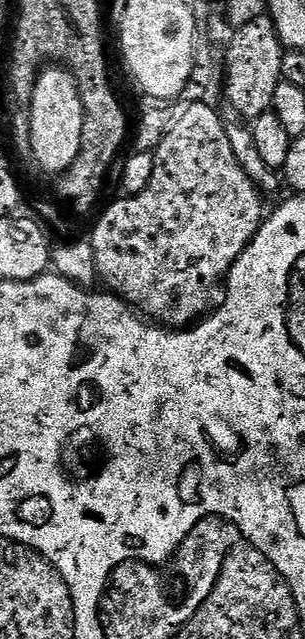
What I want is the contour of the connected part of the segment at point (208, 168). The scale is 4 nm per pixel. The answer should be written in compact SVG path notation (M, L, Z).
M190 103L186 112L172 121L153 152L154 173L150 182L134 196L125 194L122 200L115 201L98 218L91 235L100 283L140 315L170 330L188 329L210 311L213 287L228 277L230 266L255 238L263 219L262 193L239 166L221 113L210 104Z

